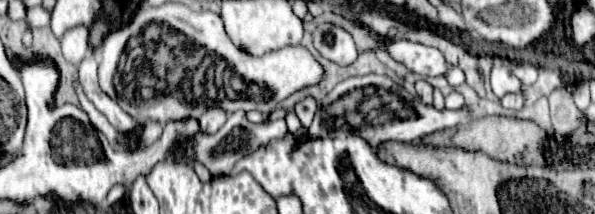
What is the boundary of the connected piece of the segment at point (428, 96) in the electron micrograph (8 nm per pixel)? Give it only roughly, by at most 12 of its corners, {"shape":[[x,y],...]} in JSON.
{"shape":[[416,82],[420,102],[432,104],[432,86]]}

